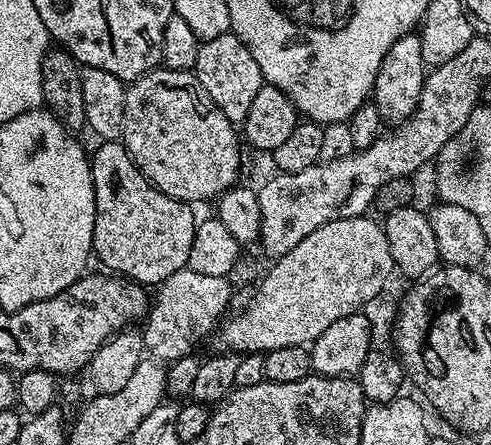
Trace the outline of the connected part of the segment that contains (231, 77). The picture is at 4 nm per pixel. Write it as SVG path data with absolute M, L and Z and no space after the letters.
M232 32L201 43L199 60L195 60L192 73L197 75L199 84L207 88L207 96L211 96L219 112L234 124L244 123L259 88L266 85L259 64L255 64L255 56L247 52L245 45Z

